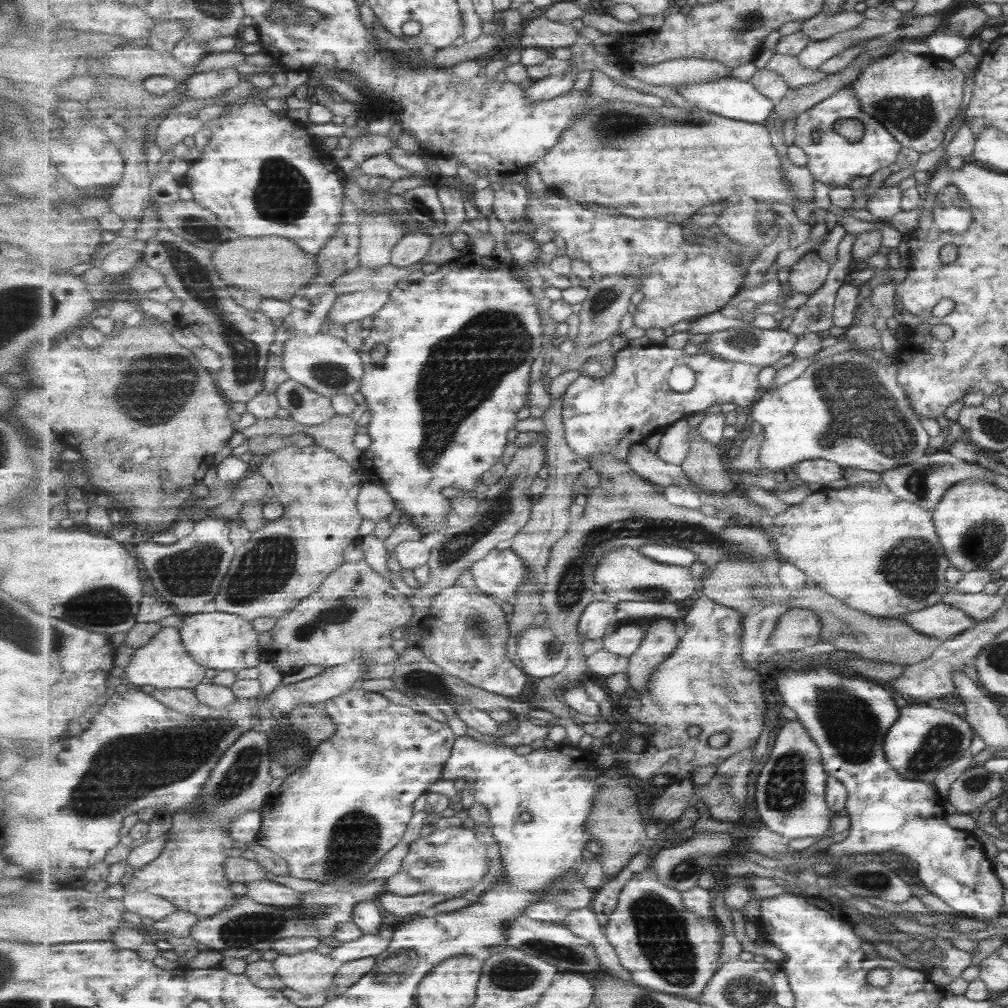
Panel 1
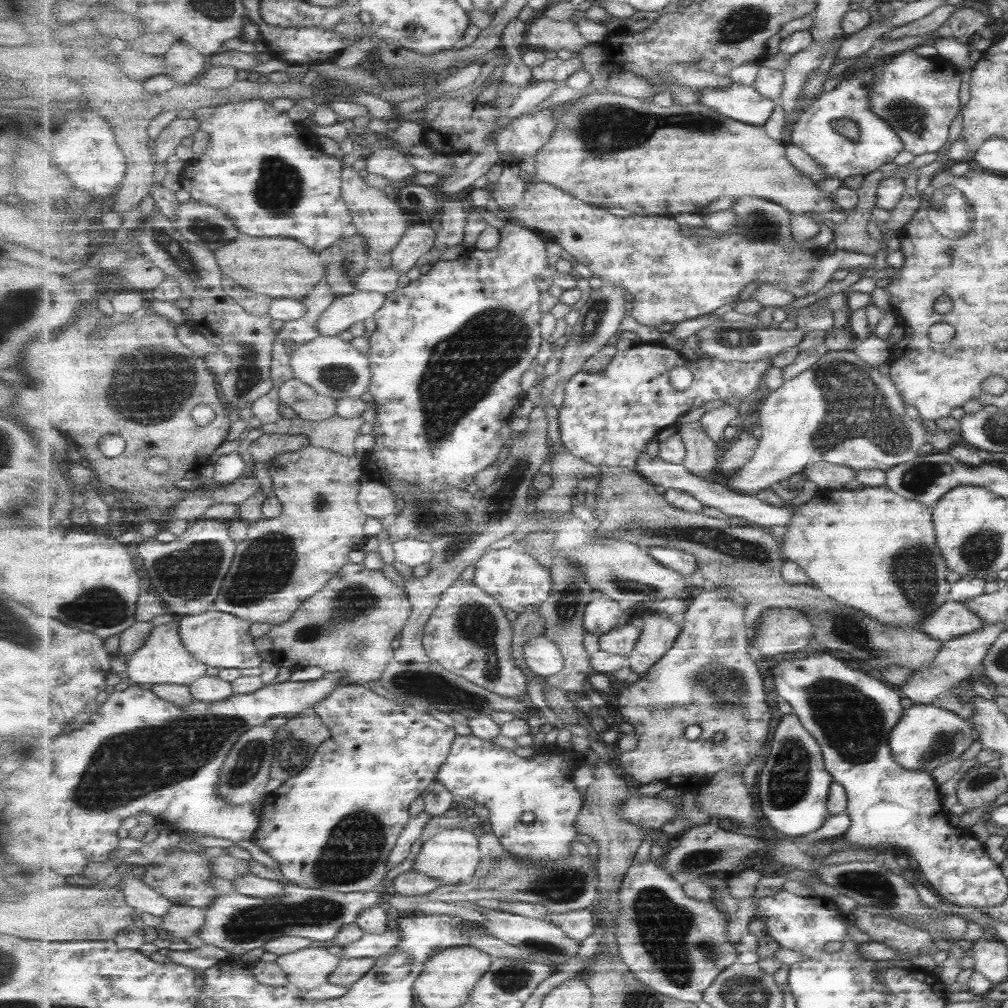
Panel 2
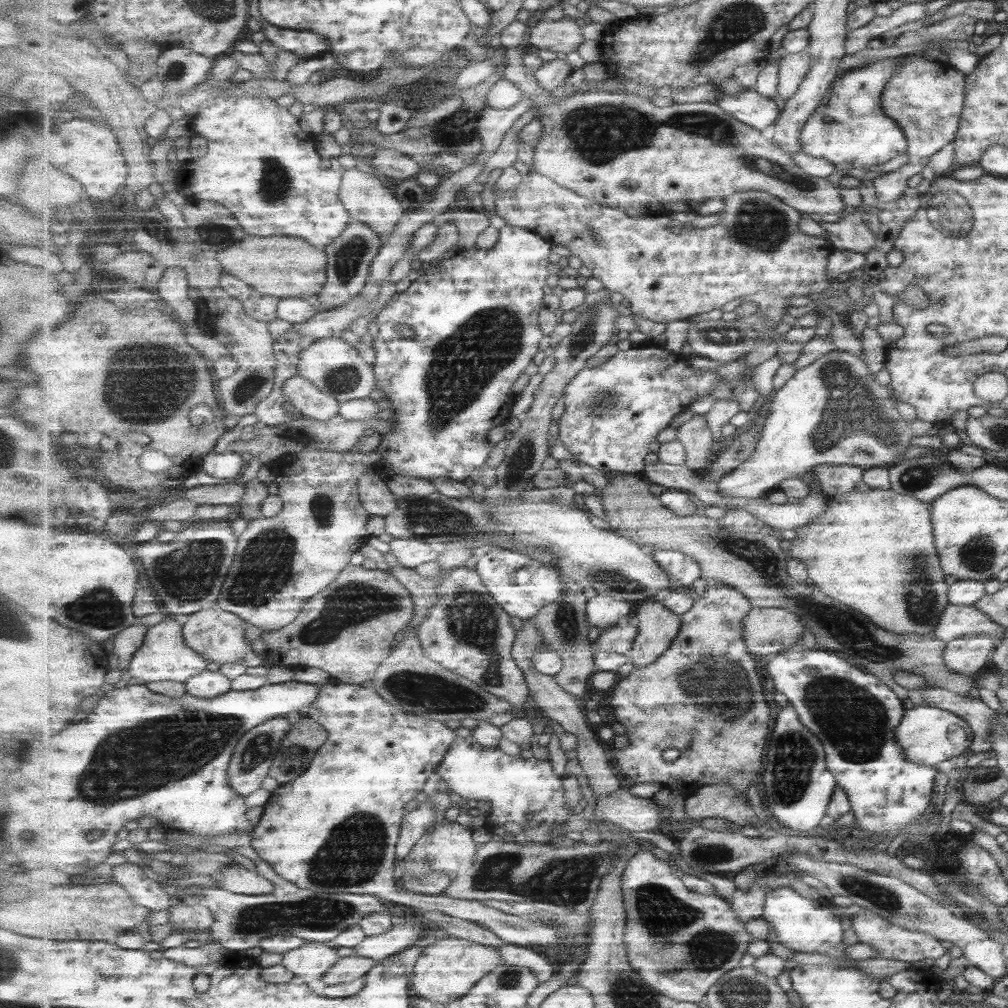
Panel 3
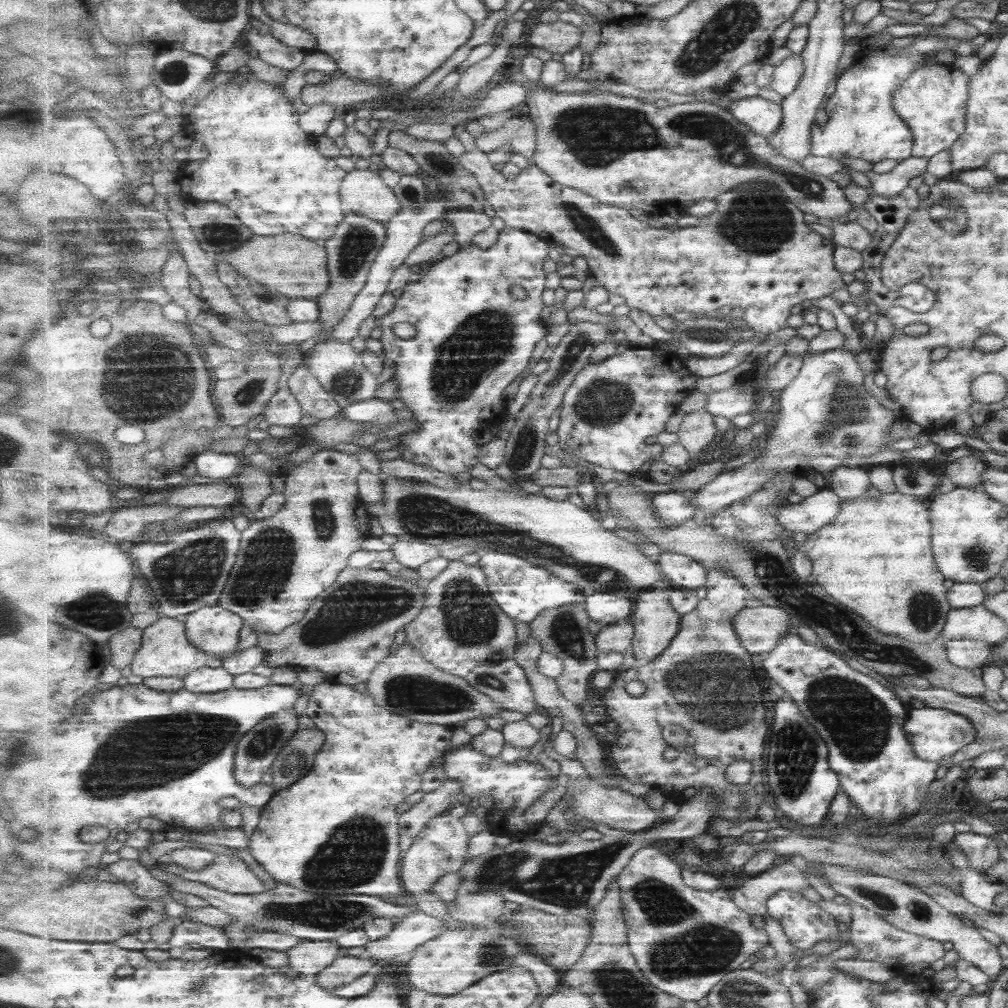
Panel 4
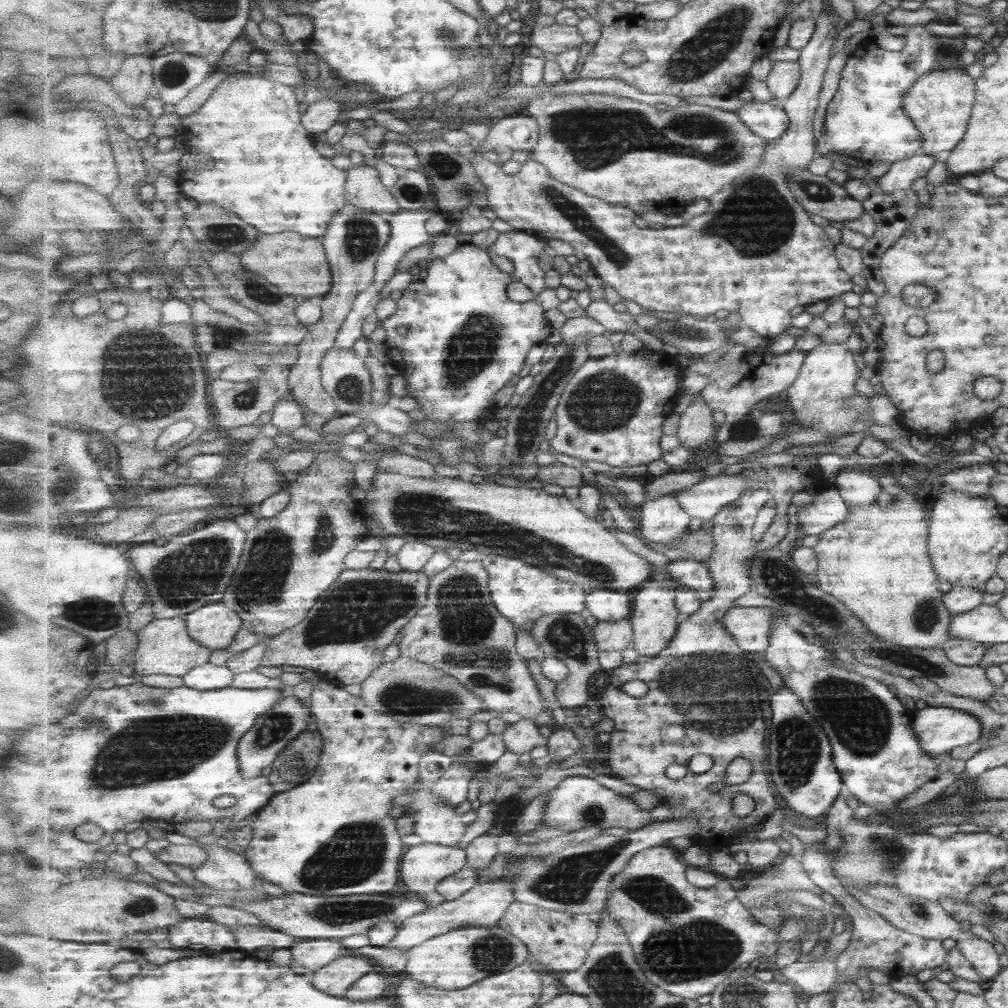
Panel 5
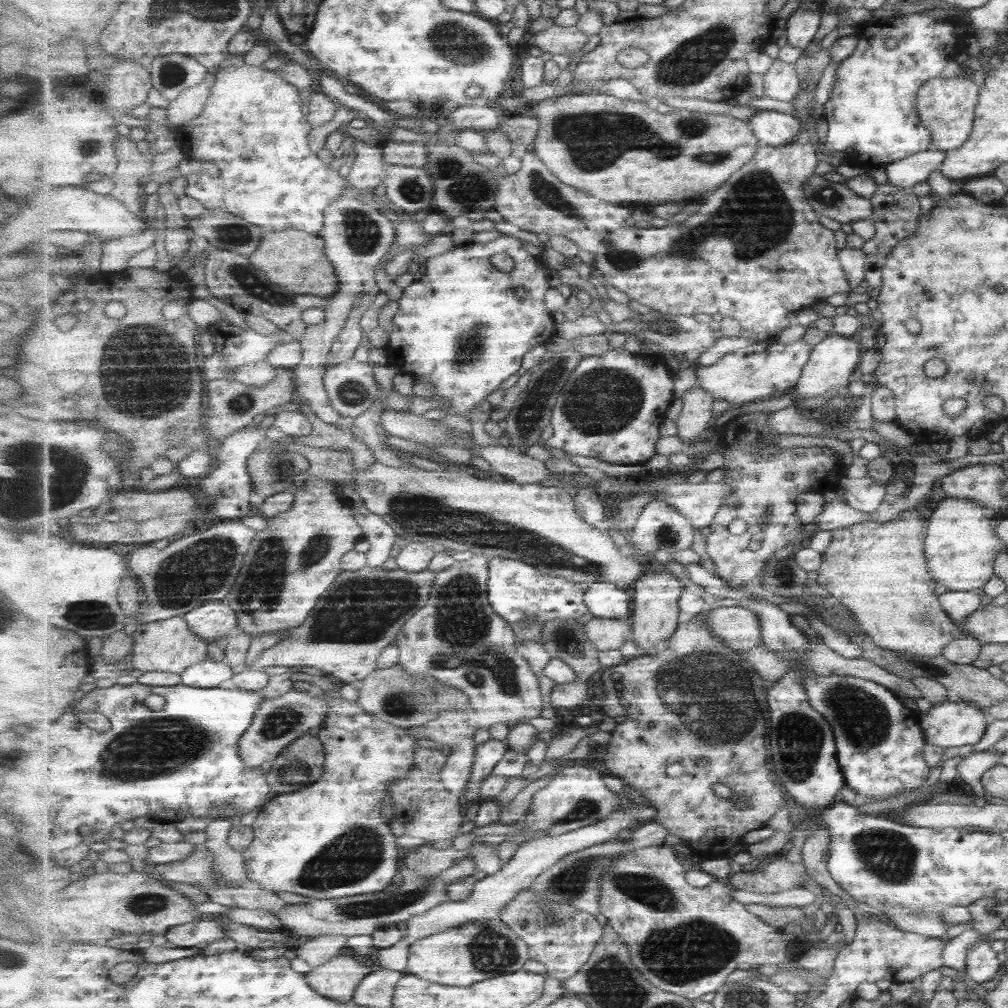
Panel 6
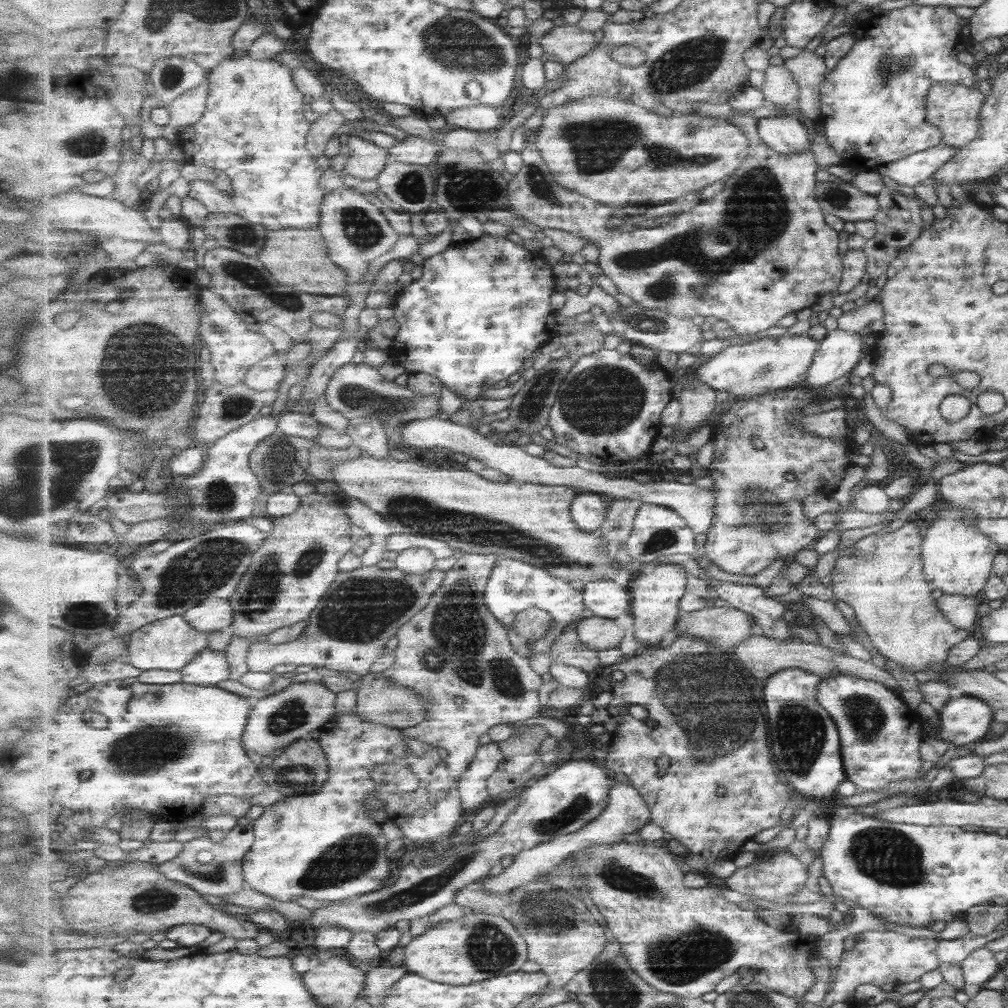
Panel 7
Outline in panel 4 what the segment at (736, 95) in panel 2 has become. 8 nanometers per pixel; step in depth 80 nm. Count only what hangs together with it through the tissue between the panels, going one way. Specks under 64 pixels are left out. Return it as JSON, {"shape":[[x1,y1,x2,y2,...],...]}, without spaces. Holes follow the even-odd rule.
{"shape":[[755,96,734,101,728,111,759,136,770,138,783,123,783,110,780,104]]}

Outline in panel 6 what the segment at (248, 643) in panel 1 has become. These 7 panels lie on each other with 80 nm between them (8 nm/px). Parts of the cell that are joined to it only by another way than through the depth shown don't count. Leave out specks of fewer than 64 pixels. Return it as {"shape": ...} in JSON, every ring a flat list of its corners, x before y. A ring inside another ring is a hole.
{"shape":[[222,599,211,600,183,617,190,625,191,632,197,636,203,637,209,643,224,643,225,638,238,626,239,614]]}

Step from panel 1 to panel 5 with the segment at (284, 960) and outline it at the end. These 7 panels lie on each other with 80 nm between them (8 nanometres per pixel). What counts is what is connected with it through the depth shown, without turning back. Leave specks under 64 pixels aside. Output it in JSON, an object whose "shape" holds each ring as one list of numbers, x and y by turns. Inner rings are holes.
{"shape":[[331,939,309,940,301,942,289,948,293,954,295,963,307,972,317,972,319,968,324,968,331,964,333,960,343,957,343,944,341,941]]}

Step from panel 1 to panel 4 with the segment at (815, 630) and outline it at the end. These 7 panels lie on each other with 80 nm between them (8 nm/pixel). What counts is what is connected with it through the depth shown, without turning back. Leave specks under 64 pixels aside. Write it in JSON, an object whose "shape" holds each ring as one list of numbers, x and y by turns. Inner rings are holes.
{"shape":[[767,605,745,607,733,621,742,645,758,657,773,651,793,630,786,609]]}

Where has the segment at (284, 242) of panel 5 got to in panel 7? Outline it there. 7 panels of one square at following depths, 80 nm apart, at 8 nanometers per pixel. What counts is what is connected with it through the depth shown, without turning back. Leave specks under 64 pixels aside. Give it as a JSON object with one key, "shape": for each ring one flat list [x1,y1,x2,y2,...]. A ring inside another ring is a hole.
{"shape":[[285,228,268,233,267,244,259,254,259,260,269,268,280,285,292,286,296,291,327,296,345,296,350,278,339,265,329,258,328,246,319,230]]}

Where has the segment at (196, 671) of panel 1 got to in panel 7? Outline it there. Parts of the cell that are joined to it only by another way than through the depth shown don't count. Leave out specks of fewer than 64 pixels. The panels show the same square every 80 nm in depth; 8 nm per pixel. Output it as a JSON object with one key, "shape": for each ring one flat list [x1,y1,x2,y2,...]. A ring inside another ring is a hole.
{"shape":[[184,615,155,621,130,634,127,662,139,670,178,670,185,668,207,648,207,633,196,629]]}

